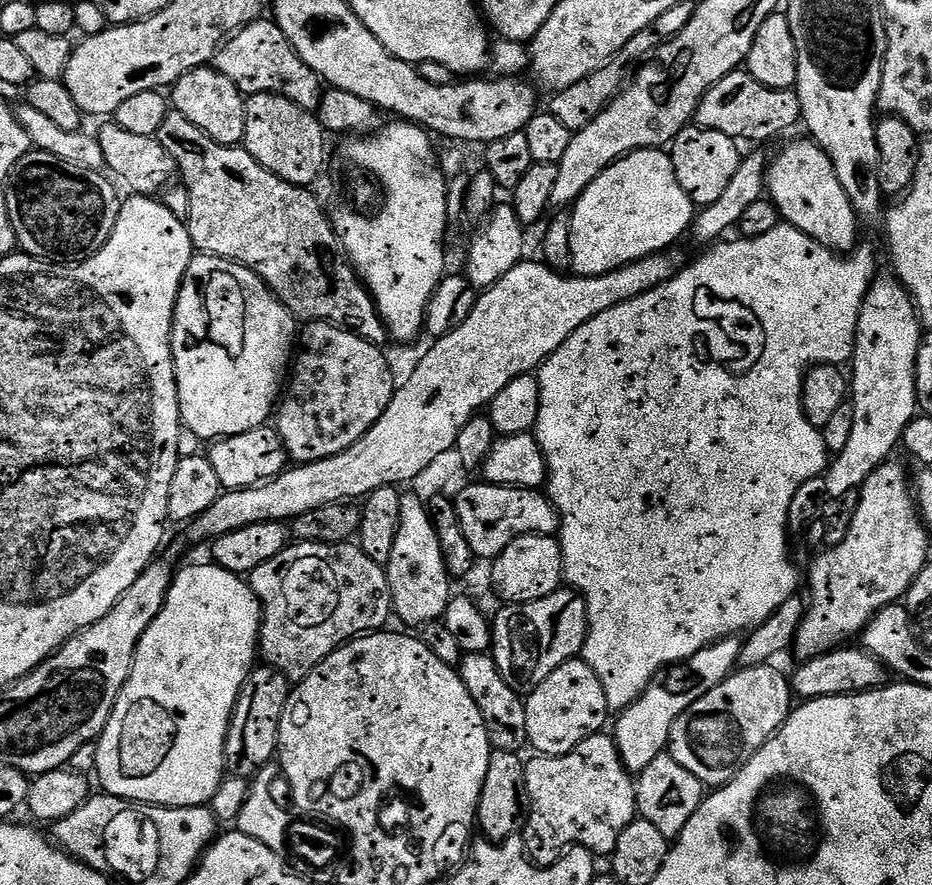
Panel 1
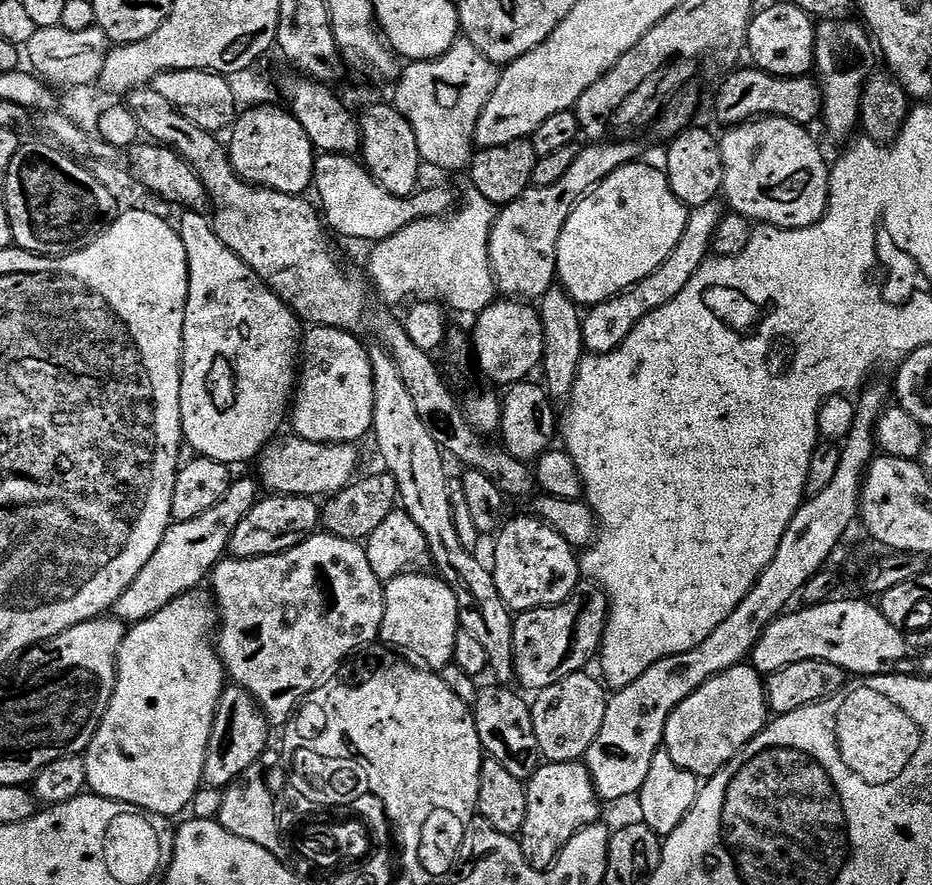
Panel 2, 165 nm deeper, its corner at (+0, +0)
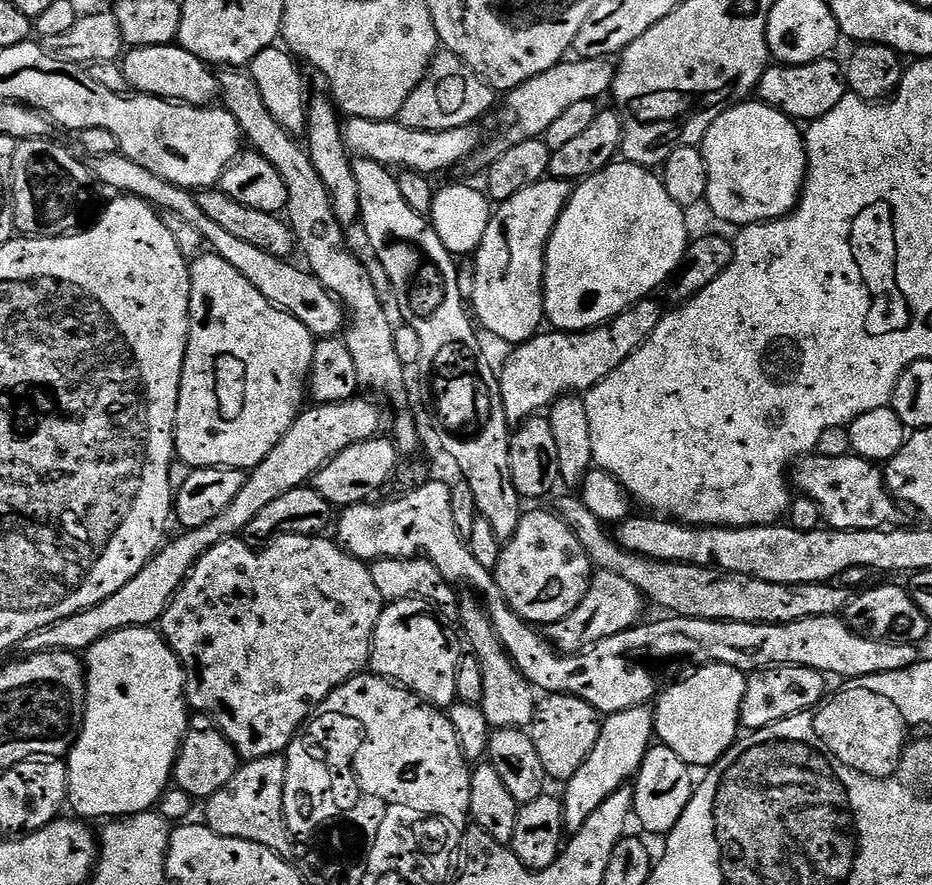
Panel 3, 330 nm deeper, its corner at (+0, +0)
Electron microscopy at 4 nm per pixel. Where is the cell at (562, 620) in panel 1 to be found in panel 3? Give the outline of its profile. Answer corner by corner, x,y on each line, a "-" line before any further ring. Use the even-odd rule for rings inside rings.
597,571
588,584
584,601
566,618
547,625
543,629
542,635
545,640
551,642
556,651
564,653
565,656
577,656
578,653
587,652
589,648
606,638
614,638
614,634
622,634
626,630
636,627
641,623
643,616
640,615
644,612
644,604
646,605
646,597
637,588
630,586
630,582
626,582
626,578
618,578
618,574

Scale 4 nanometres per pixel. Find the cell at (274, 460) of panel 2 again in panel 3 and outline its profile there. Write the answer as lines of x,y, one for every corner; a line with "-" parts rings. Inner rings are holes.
377,438
358,442
354,446
348,446
342,450
318,474
313,476
310,484
315,488
326,502
332,504
333,509
343,510
352,507
354,504
366,504
373,499
375,492
380,492
384,487
393,481
396,475
396,469
402,463
402,453
396,446
395,439

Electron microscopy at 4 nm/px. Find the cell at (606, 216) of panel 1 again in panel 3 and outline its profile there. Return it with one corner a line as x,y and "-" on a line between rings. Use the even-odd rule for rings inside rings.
613,162
579,181
572,189
572,196
548,243
548,258
544,261
547,323
562,332
584,332
587,328
607,324
638,301
649,299
655,288
663,289
675,277
690,243
684,216
685,209
678,207
674,198
666,194
663,179
640,164

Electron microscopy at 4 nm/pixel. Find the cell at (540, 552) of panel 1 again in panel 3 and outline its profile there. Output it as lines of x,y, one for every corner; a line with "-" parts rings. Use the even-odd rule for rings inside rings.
552,510
549,512
525,511
518,522
518,530
500,549
498,566
494,569
494,575
504,601
520,617
533,626
547,626
569,616
584,601
594,569
586,550
582,550
582,542
578,542
574,530
566,526
566,522
559,514

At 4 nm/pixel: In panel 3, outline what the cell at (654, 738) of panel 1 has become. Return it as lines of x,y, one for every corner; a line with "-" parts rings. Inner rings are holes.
648,706
613,712
603,717
594,750
590,750
582,766
578,766
578,774
567,780
565,788
568,789
562,795
564,826
569,833
582,830
582,826
586,826
586,818
590,818
590,814
594,814
594,810
610,798
610,794
625,787
635,777
642,766
642,758
646,758
654,743
655,731
656,717

